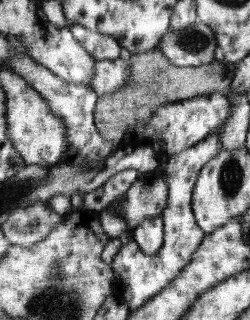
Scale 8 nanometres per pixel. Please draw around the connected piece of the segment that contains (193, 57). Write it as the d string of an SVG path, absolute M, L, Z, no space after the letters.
M201 21L181 31L170 31L162 37L157 49L176 66L199 67L210 64L216 57L217 36L214 30Z

